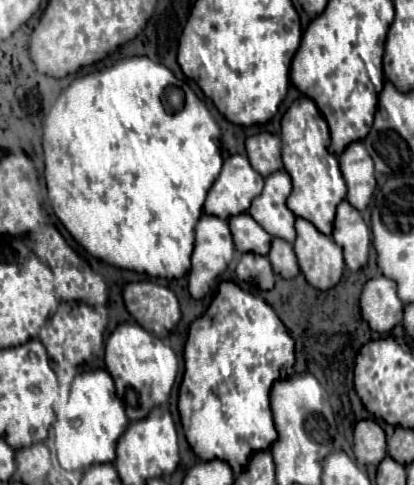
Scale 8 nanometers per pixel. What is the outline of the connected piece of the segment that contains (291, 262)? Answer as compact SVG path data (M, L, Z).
M273 238L269 260L273 266L273 272L283 278L295 278L299 274L299 264L293 252L293 246L281 238Z

